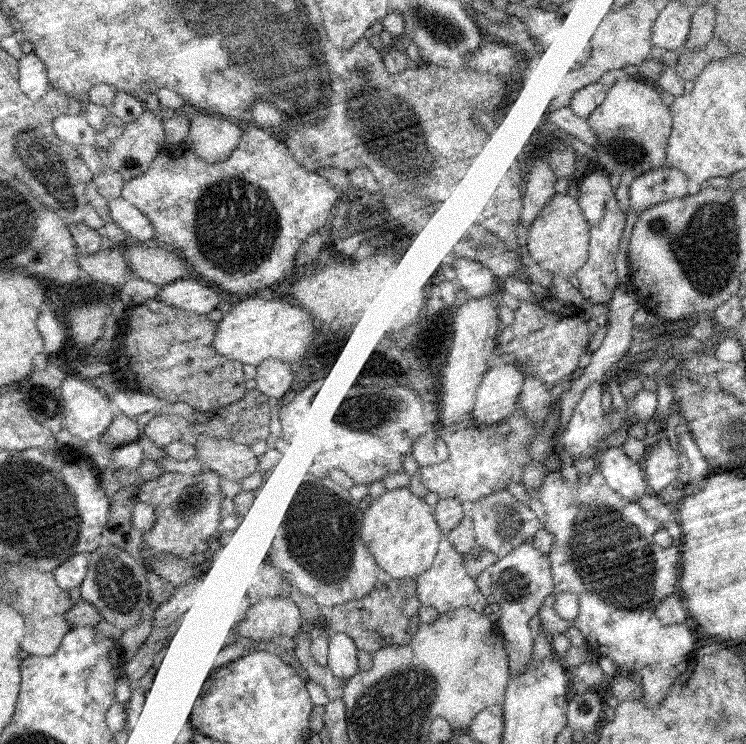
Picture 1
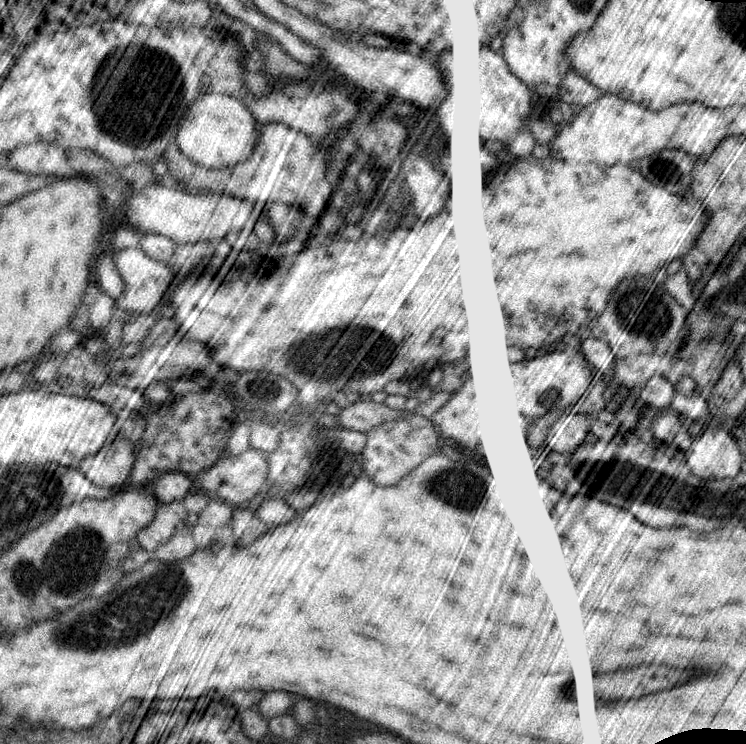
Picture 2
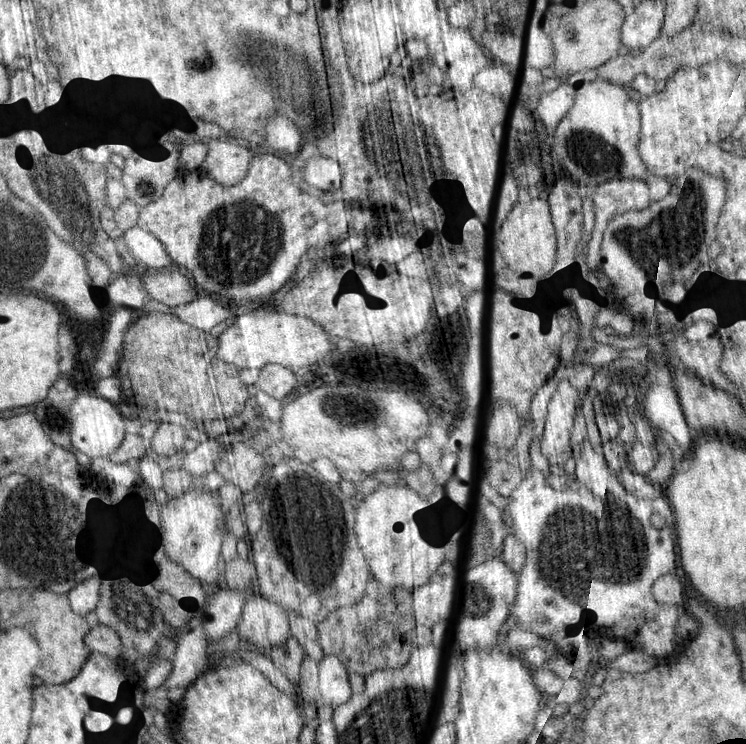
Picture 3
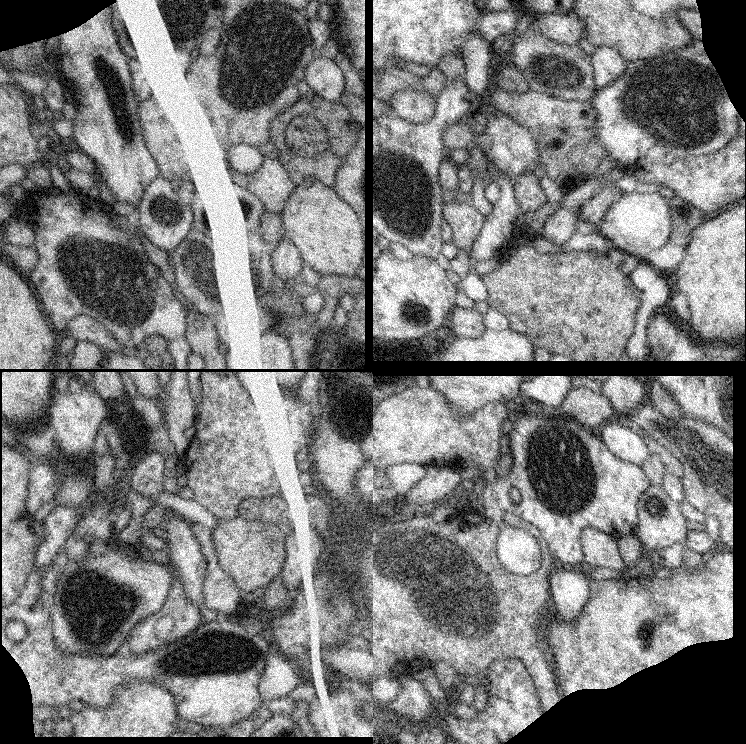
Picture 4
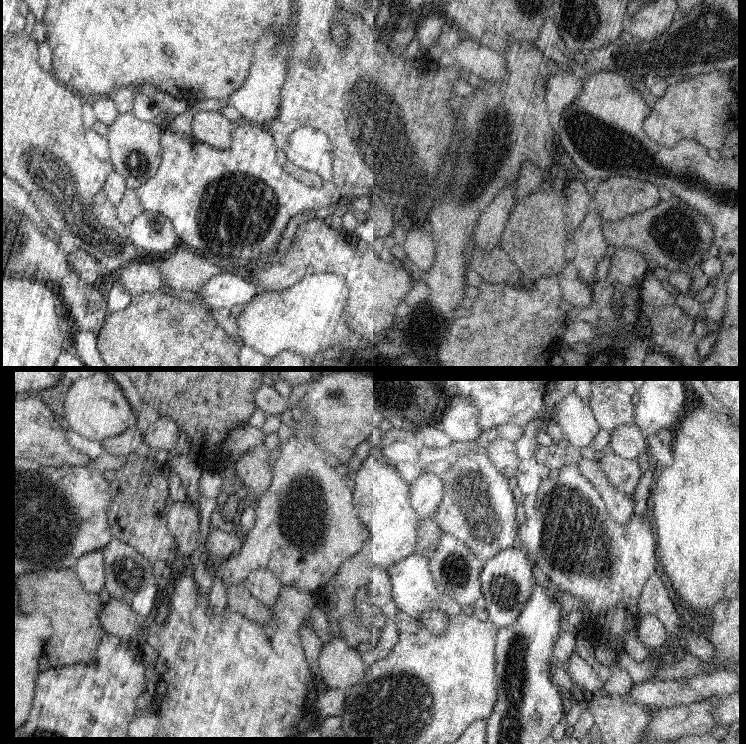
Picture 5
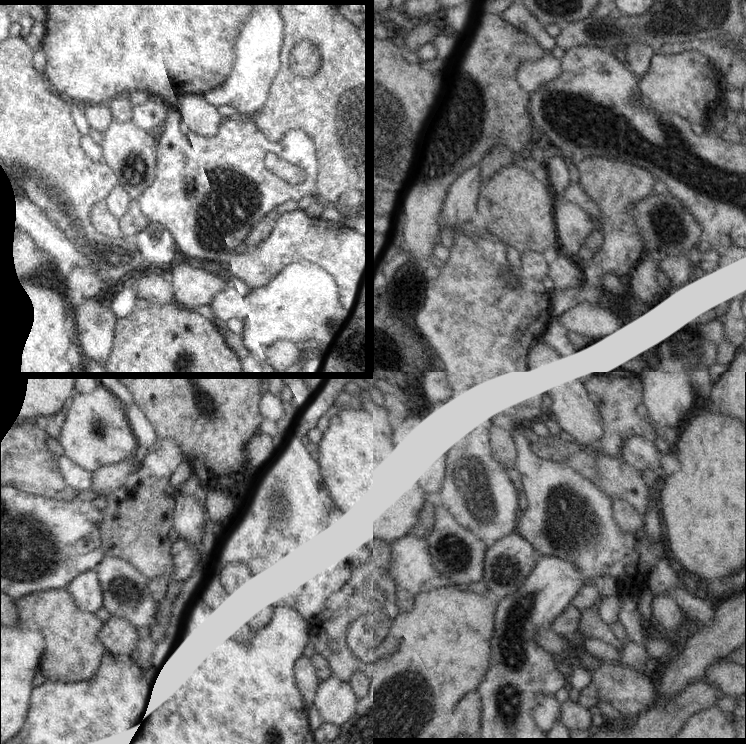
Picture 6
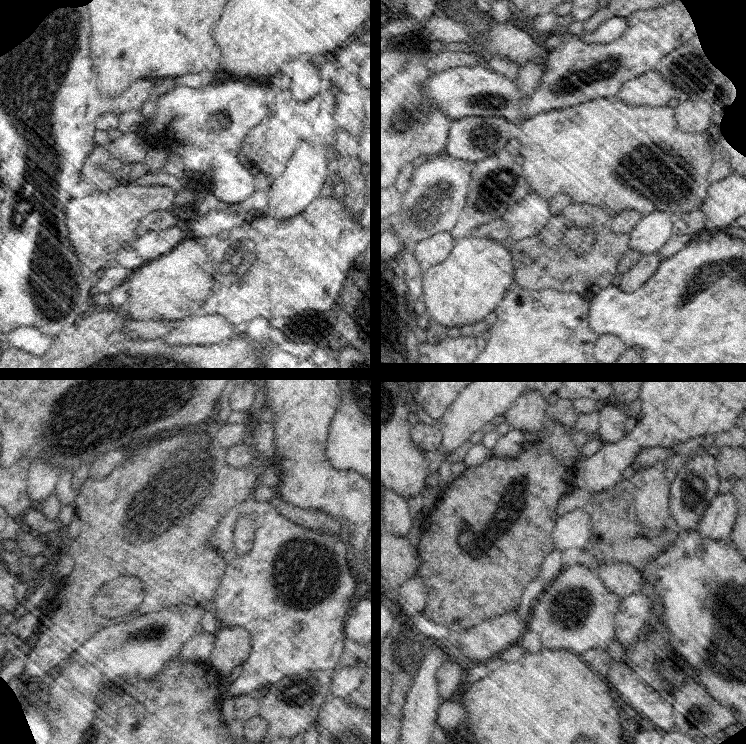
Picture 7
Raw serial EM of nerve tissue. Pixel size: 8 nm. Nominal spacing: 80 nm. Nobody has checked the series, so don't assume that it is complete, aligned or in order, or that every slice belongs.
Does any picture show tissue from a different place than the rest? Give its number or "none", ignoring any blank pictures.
2

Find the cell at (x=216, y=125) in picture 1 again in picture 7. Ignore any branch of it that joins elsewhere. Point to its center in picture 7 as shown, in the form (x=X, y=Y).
(x=231, y=648)

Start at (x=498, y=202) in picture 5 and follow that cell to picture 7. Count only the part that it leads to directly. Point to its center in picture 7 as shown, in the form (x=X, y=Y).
(x=209, y=328)

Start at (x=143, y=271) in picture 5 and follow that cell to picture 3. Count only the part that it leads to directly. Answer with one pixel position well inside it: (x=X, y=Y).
(x=128, y=292)

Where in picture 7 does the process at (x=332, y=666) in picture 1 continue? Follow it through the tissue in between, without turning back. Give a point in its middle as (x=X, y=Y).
(x=653, y=230)

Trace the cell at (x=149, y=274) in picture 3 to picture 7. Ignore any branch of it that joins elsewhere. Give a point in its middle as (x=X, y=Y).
(x=397, y=560)

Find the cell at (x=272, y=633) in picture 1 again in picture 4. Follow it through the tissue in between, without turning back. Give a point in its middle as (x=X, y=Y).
(x=413, y=105)

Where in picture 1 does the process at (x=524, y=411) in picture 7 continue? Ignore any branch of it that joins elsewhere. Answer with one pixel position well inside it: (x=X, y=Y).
(x=233, y=461)

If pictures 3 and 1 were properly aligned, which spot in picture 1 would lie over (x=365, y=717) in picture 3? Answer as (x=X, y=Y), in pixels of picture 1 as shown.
(x=373, y=692)

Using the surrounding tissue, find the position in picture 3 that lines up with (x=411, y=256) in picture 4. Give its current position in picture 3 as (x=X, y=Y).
(x=315, y=460)

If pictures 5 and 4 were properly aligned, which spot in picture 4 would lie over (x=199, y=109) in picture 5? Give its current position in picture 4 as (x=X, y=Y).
(x=622, y=572)

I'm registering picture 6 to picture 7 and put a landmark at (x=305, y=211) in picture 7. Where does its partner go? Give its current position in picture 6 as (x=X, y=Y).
(x=518, y=360)

